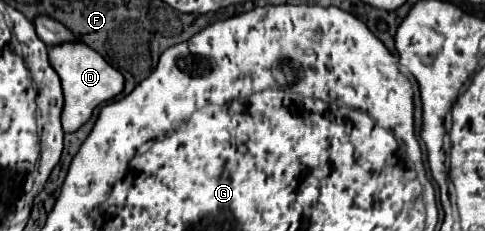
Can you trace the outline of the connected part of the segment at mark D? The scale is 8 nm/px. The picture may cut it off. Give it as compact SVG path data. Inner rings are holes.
M61 44L49 48L49 60L53 70L59 74L61 84L63 84L63 94L65 94L65 106L63 106L63 130L65 132L75 132L81 128L91 116L97 106L101 106L107 100L113 100L123 92L123 74L117 68L111 68L99 56L95 50L87 48L85 44Z

